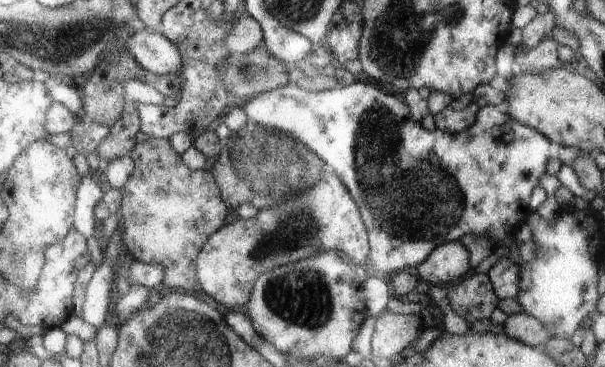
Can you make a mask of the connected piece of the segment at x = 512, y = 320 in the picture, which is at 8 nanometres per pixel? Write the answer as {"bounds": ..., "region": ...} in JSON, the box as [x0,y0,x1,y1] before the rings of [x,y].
{"bounds":[501,310,549,347],"region":[[[522,310],[518,313],[510,314],[501,324],[502,332],[511,339],[517,338],[521,343],[540,347],[547,339],[549,334],[545,331],[545,326],[541,325],[535,317],[527,315]]]}

